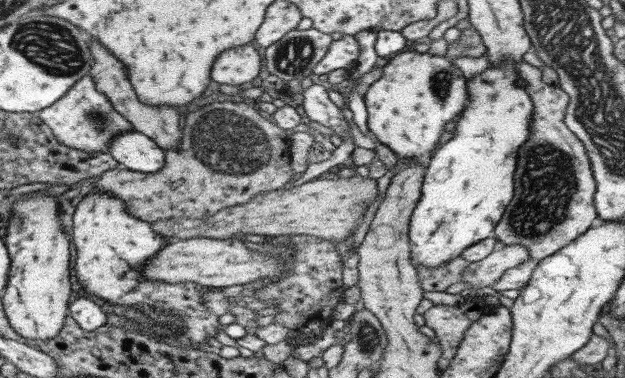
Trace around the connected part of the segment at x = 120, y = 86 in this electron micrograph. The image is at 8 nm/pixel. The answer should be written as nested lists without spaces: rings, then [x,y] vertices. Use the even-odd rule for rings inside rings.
[[[87,40],[87,48],[93,57],[93,64],[89,68],[88,75],[95,83],[95,89],[101,91],[109,99],[109,103],[125,120],[131,123],[133,130],[140,132],[151,139],[157,146],[164,150],[175,149],[179,140],[181,140],[181,129],[179,129],[179,117],[173,108],[167,107],[151,107],[143,106],[141,102],[135,100],[135,94],[131,90],[131,84],[127,82],[127,74],[125,68],[121,66],[121,62],[117,62],[109,52],[105,52],[99,44],[95,44],[95,40]]]

